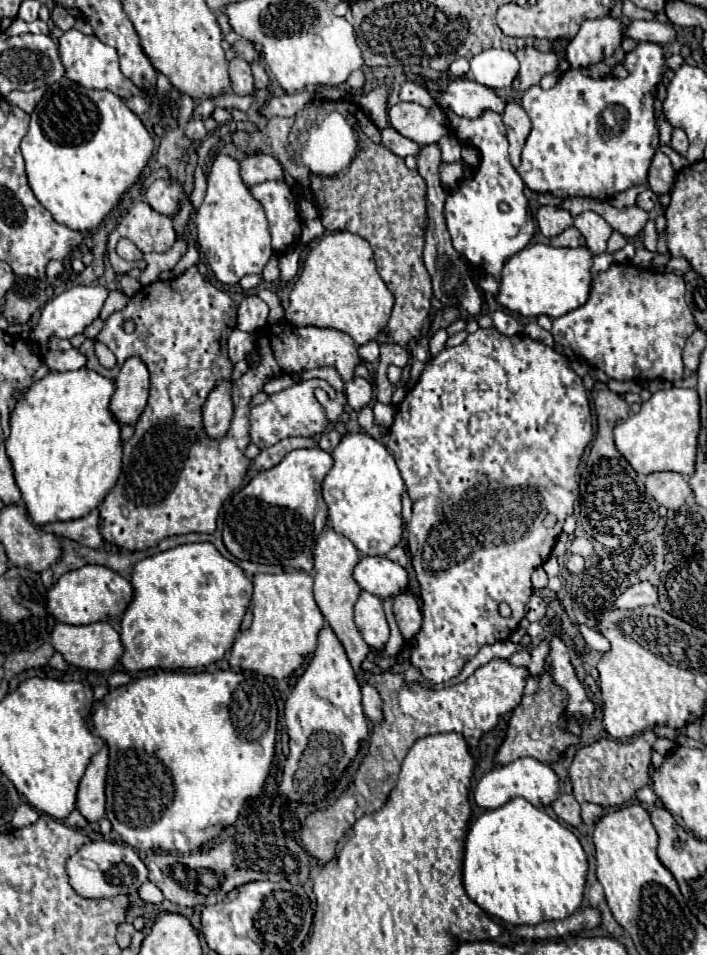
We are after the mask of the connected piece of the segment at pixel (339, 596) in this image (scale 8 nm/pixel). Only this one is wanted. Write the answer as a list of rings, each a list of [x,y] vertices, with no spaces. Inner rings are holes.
[[[326,528],[316,542],[316,548],[314,548],[314,596],[316,596],[316,604],[322,610],[326,622],[330,624],[334,634],[338,636],[338,640],[342,642],[342,646],[346,648],[348,660],[356,672],[360,670],[360,664],[364,662],[366,654],[370,652],[370,646],[364,642],[364,638],[360,636],[360,632],[354,624],[354,604],[360,596],[360,586],[352,578],[352,570],[358,564],[358,560],[360,560],[358,548],[348,538],[338,536],[332,528]]]

